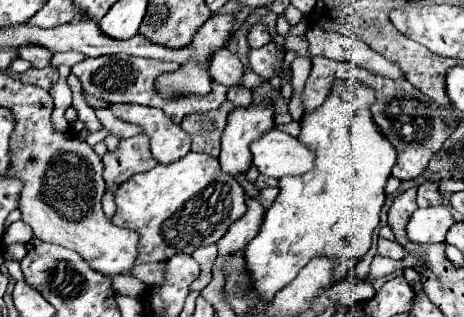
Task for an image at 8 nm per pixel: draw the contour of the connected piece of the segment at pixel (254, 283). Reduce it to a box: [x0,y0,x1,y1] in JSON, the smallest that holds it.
[243,81,395,301]

